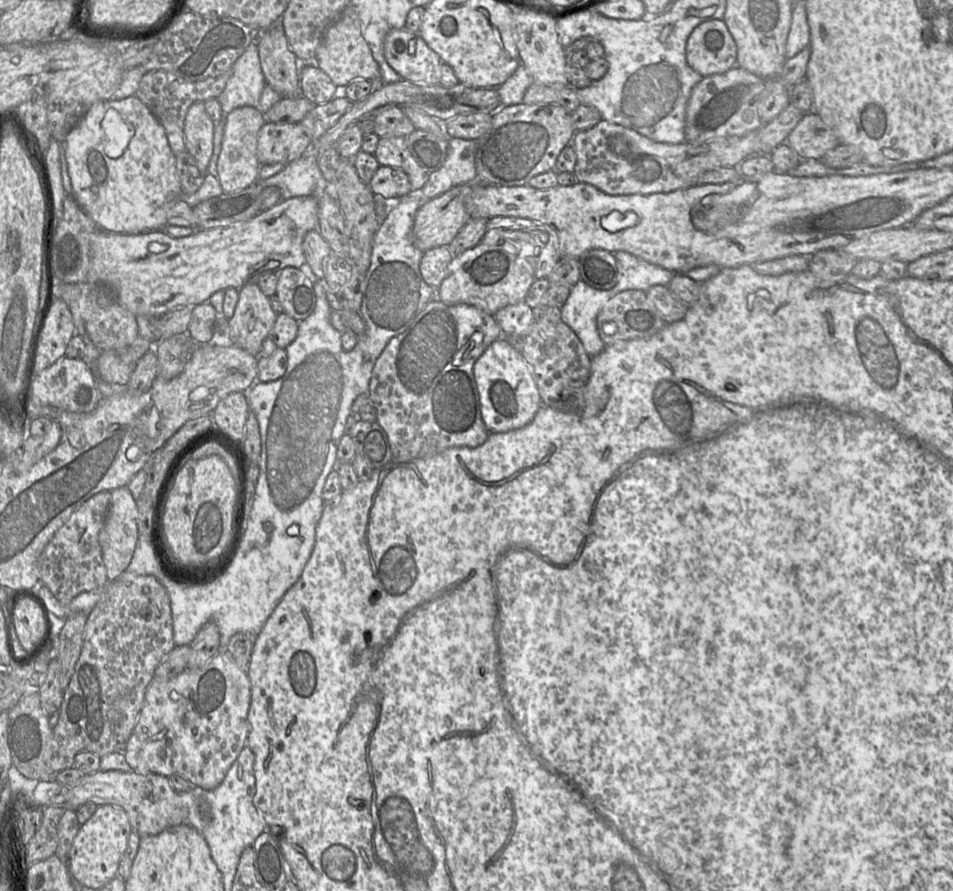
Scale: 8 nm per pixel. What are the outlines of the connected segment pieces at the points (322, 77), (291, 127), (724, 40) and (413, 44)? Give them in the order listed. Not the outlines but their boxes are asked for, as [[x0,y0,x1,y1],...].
[[300,66,341,105],[257,122,311,165],[686,20,737,77],[384,30,442,85]]

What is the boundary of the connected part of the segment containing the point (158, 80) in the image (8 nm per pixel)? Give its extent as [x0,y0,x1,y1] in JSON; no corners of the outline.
[135,69,231,155]

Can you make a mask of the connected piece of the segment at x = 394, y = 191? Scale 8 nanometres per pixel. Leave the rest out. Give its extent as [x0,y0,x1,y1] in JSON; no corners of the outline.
[370,166,411,202]

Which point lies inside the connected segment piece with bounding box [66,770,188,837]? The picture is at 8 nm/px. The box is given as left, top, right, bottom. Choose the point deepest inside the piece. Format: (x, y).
(152, 804)

